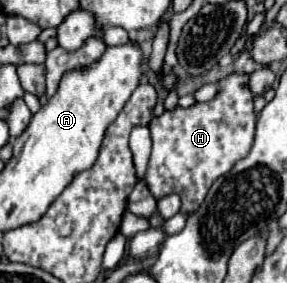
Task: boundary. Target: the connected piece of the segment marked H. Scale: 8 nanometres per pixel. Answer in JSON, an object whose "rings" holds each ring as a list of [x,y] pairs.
{"rings":[[[230,74],[220,80],[220,94],[210,102],[198,102],[192,108],[178,106],[154,118],[150,122],[152,154],[144,178],[152,196],[160,200],[168,194],[178,194],[182,198],[182,214],[198,210],[212,182],[250,152],[254,126],[256,114],[248,74]]]}

